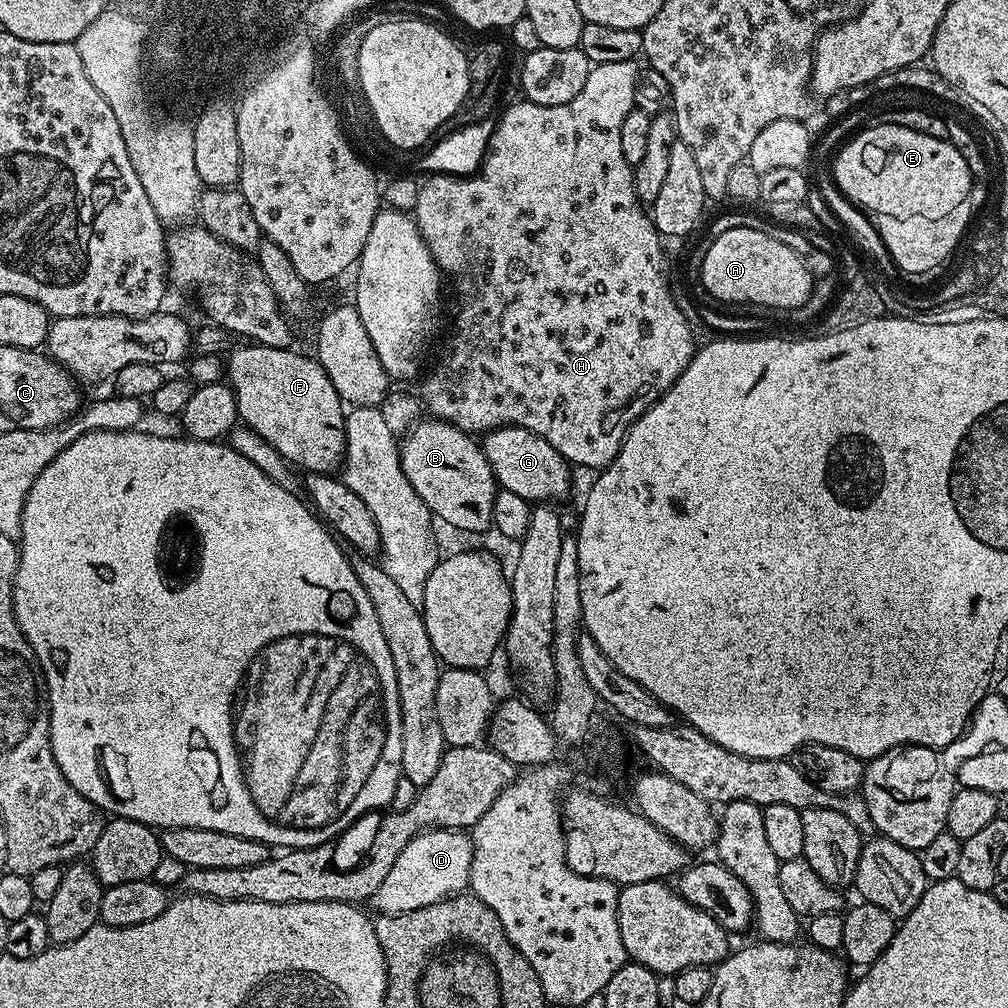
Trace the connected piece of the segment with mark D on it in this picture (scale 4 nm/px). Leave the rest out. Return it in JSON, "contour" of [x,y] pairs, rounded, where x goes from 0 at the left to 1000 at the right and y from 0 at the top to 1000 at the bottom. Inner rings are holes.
{"contour":[[[426,821],[423,825],[416,825],[407,836],[399,843],[399,847],[395,847],[395,855],[391,855],[391,859],[387,859],[387,867],[383,867],[383,875],[379,875],[379,879],[375,879],[375,883],[368,892],[370,898],[373,897],[374,906],[382,909],[398,909],[401,905],[410,905],[411,903],[419,903],[428,897],[434,897],[437,893],[443,893],[446,889],[459,886],[465,880],[464,872],[466,871],[466,861],[468,859],[468,831],[463,824],[449,823],[446,821]]]}

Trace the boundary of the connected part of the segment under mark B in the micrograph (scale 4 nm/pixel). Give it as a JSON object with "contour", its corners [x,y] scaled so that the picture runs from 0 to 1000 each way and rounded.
{"contour":[[[421,415],[410,421],[408,429],[400,434],[396,445],[399,466],[407,476],[407,482],[414,487],[415,493],[434,517],[441,516],[456,528],[480,528],[488,524],[494,481],[492,471],[486,466],[486,458],[471,432],[459,429],[454,423],[440,417]]]}

